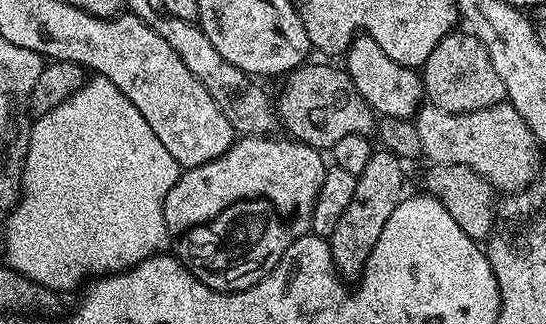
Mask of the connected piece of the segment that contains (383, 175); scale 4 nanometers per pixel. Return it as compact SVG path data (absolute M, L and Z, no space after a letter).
M375 150L365 170L356 176L353 198L349 198L345 214L341 214L329 237L331 261L335 264L336 273L344 281L355 282L363 275L363 267L367 264L369 254L373 254L373 246L377 246L377 238L381 238L381 230L385 230L385 222L389 222L389 214L393 214L399 201L404 199L403 164L404 161L393 152Z

